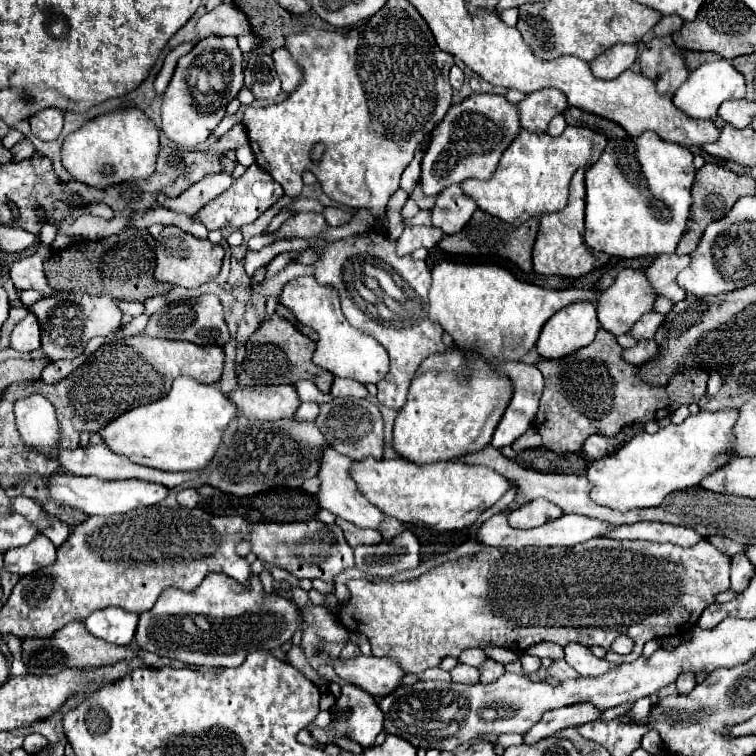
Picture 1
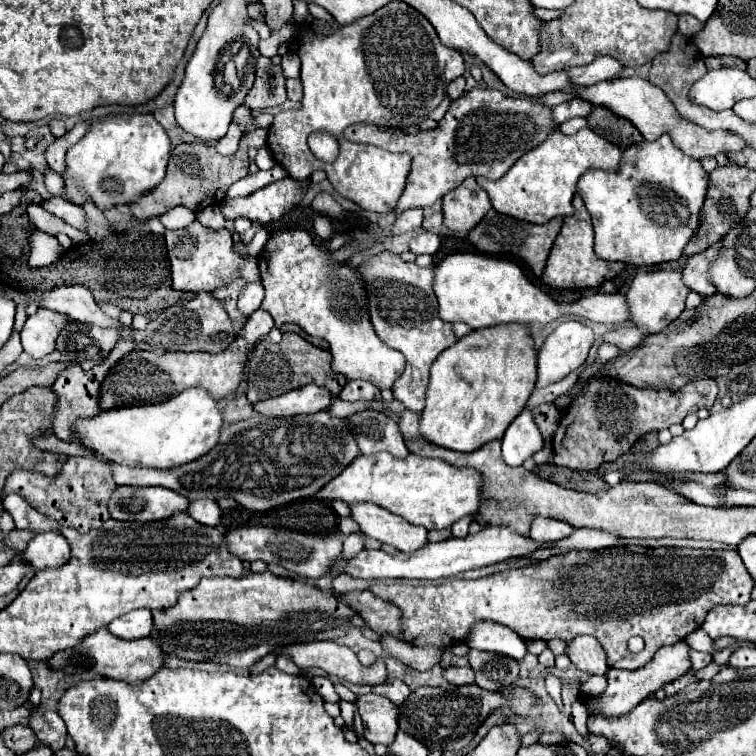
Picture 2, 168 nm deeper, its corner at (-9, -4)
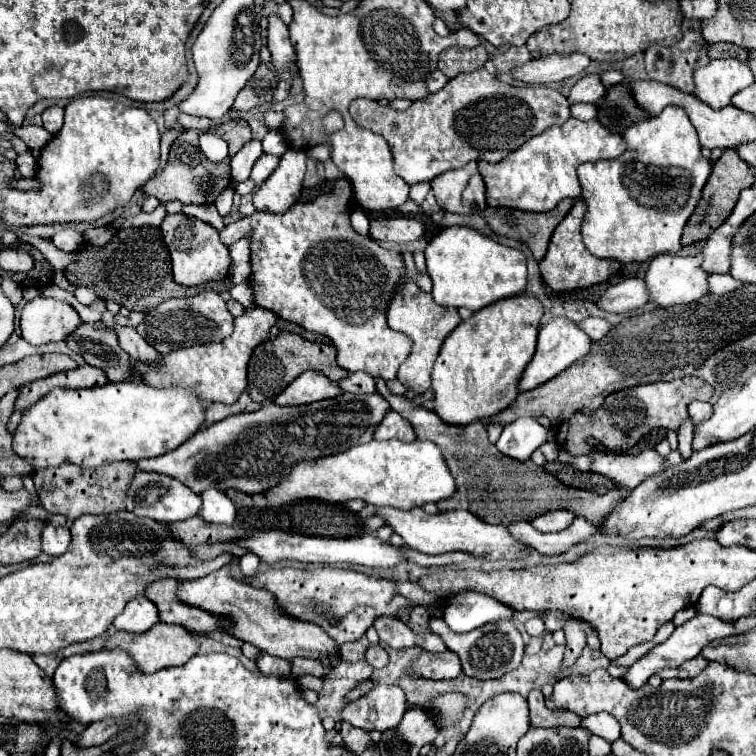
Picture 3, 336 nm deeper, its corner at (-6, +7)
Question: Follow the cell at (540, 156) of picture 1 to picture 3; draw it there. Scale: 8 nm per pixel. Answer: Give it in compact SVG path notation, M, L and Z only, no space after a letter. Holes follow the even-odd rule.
M567 119L563 125L553 125L541 135L511 151L503 161L491 165L481 161L479 173L487 187L487 205L511 207L521 211L551 211L561 199L579 199L581 187L577 181L577 165L585 161L617 159L625 151L621 135L609 133L599 121Z

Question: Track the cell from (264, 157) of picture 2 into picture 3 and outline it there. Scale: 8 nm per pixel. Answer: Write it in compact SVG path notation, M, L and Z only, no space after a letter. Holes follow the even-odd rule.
M269 131L263 139L261 139L261 143L263 143L263 151L265 153L269 153L269 155L283 155L289 147L287 147L287 141L283 139L283 133L281 131Z

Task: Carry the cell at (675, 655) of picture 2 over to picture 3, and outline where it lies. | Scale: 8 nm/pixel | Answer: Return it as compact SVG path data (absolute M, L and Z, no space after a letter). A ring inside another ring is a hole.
M695 615L693 619L689 619L687 623L679 625L671 637L655 647L651 647L641 659L637 659L631 667L625 669L625 675L623 675L623 681L627 681L627 685L631 689L639 689L641 685L645 685L645 681L655 675L655 673L661 673L663 669L677 669L681 663L697 657L701 653L701 649L713 641L713 639L723 639L723 637L729 637L733 635L733 623L723 623L721 619L715 619L711 615Z

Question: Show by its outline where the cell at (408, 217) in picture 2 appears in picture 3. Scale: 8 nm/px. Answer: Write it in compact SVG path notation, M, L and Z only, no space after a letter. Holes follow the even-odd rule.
M419 183L419 185L413 185L411 187L411 193L409 193L409 197L417 203L417 205L421 205L423 201L425 201L425 195L429 193L429 183Z

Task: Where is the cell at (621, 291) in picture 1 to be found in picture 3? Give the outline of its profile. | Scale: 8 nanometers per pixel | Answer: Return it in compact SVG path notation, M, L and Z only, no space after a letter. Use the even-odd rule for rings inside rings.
M657 255L645 273L649 301L657 307L673 307L679 303L697 301L707 293L707 273L701 269L701 257L679 257L679 255Z

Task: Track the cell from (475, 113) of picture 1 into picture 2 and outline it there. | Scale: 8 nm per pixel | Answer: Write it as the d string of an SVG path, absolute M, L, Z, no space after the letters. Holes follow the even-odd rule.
M476 86L458 100L454 100L446 112L446 116L438 122L434 130L420 130L418 134L392 134L388 130L380 130L376 124L360 122L352 124L346 128L346 138L354 142L364 142L364 144L374 144L390 152L406 152L412 158L412 168L406 178L406 190L400 198L400 204L396 212L404 212L408 208L426 208L432 206L436 200L440 200L446 192L454 190L460 186L468 176L484 176L488 180L498 180L504 176L504 172L510 170L510 166L528 150L536 148L542 144L558 126L554 126L550 108L540 104L534 98L512 98L502 94L496 88L486 88L486 86Z

